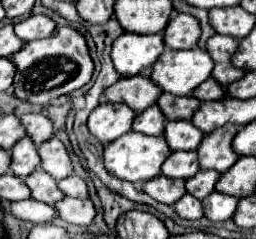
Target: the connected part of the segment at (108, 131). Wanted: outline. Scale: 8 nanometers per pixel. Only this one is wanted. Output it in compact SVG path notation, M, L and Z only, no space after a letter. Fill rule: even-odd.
M105 101L93 109L87 127L103 145L107 145L119 139L123 133L131 131L133 119L135 119L135 111L129 105Z

